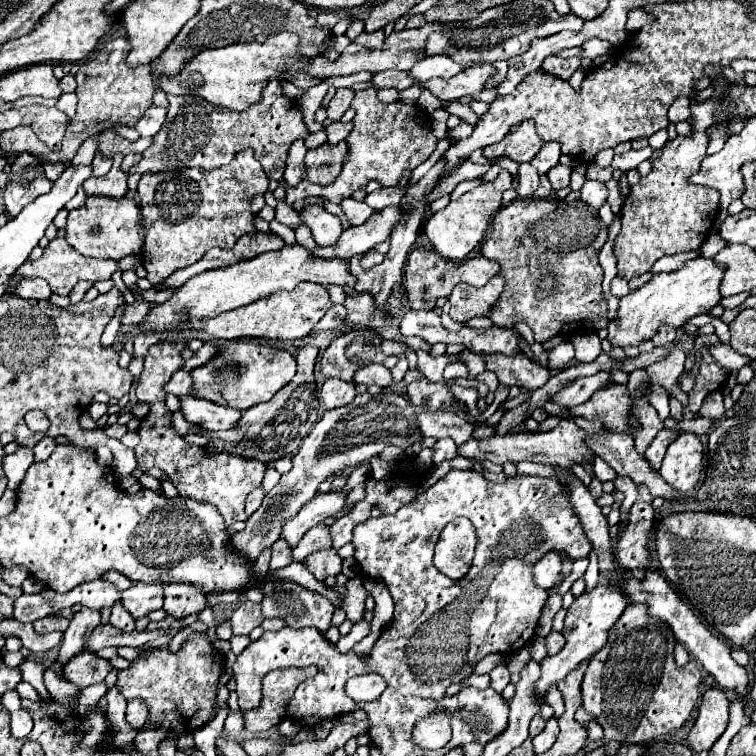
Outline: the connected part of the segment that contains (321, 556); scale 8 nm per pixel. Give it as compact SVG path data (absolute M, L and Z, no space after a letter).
M325 549L325 551L317 551L317 553L311 553L307 559L305 559L305 565L309 567L309 571L315 575L315 579L323 581L325 577L329 575L337 575L341 571L341 559L337 555L337 549Z

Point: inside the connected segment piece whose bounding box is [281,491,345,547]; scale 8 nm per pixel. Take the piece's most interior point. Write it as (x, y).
(320, 508)

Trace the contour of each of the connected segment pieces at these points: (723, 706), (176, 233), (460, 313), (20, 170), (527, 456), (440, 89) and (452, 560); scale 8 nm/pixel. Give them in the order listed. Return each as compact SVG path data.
M709 689L703 695L699 717L687 735L687 745L693 753L709 751L713 743L721 737L729 721L729 697L719 689Z
M239 151L229 165L203 171L203 169L185 169L185 171L161 171L145 173L139 181L137 193L141 197L141 215L145 227L145 245L141 253L143 267L147 269L147 279L157 285L161 279L169 277L173 271L187 267L201 259L211 247L233 247L241 235L255 233L255 213L251 211L253 199L267 191L267 175L253 157L253 151Z
M495 275L481 289L469 283L457 283L453 293L449 295L451 303L451 319L471 319L475 315L487 315L497 303L501 291L505 289L505 279Z
M21 153L17 161L11 165L9 179L3 191L3 203L11 217L19 215L19 211L31 203L37 195L47 193L53 183L45 177L43 163L33 153Z
M563 419L555 429L547 433L505 433L505 435L493 435L489 439L469 439L469 443L463 443L459 447L459 455L473 457L477 461L489 459L493 463L519 463L519 461L535 461L535 463L561 463L561 467L571 467L573 463L583 463L583 459L593 459L593 453L589 447L585 447L585 431L575 425L573 419Z
M489 63L469 67L451 79L429 79L423 89L429 89L439 101L455 101L465 95L475 95L485 89L487 81L495 75L495 67Z
M460 517L449 522L435 546L435 567L451 579L461 579L471 565L475 543L475 527L469 519Z

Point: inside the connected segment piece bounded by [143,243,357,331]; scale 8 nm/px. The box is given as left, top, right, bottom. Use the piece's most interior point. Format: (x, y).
(212, 292)

